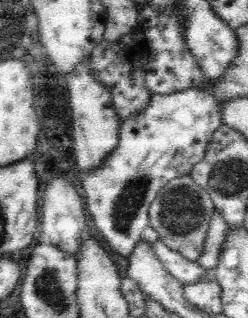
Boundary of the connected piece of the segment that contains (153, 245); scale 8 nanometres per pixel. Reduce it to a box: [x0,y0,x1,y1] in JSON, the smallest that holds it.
[150,239,207,286]

